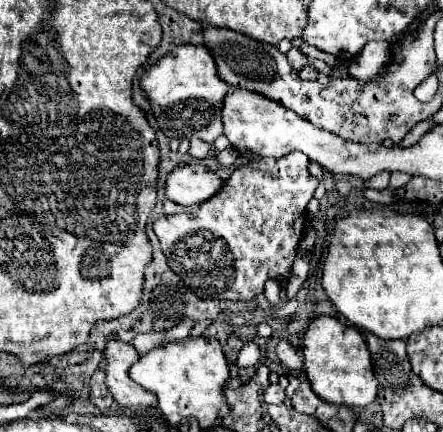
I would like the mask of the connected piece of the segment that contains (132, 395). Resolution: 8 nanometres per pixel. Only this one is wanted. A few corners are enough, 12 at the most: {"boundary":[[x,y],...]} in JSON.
{"boundary":[[107,339],[105,385],[121,407],[149,409],[157,397],[129,379],[131,343]]}

